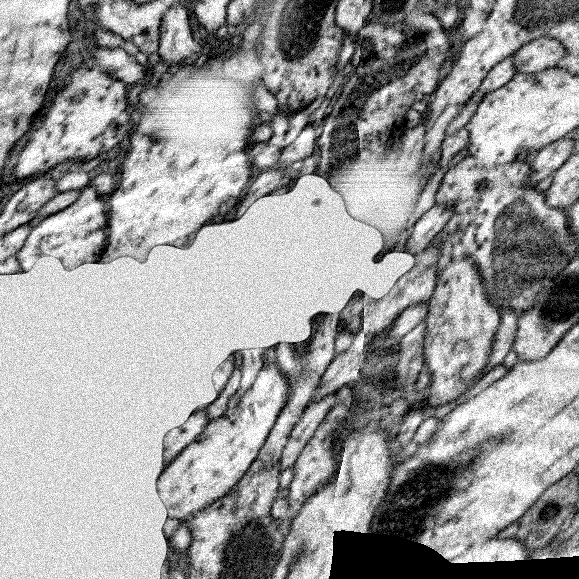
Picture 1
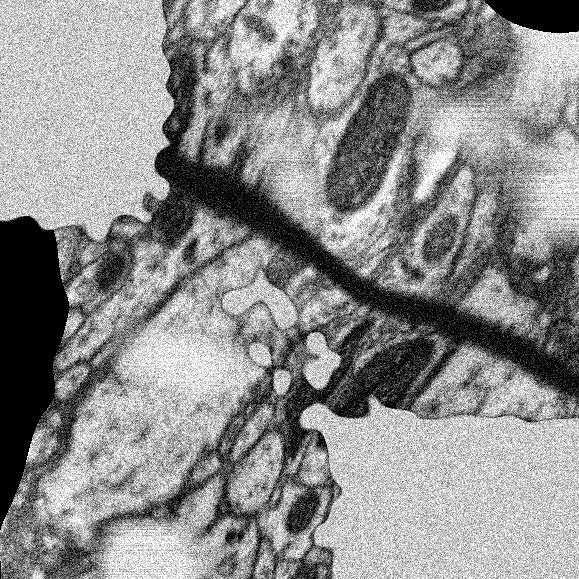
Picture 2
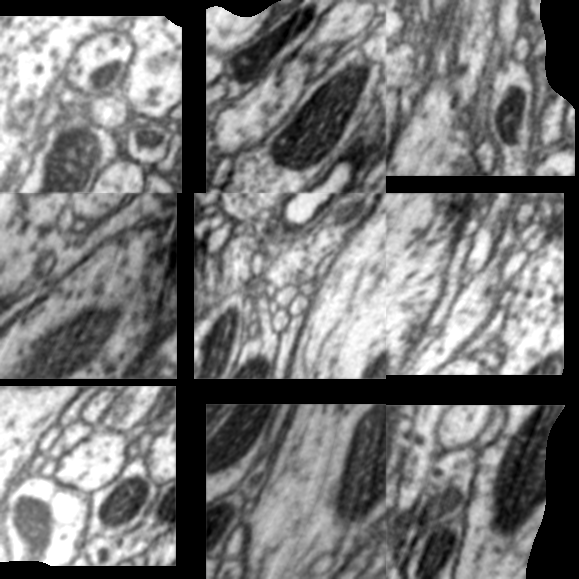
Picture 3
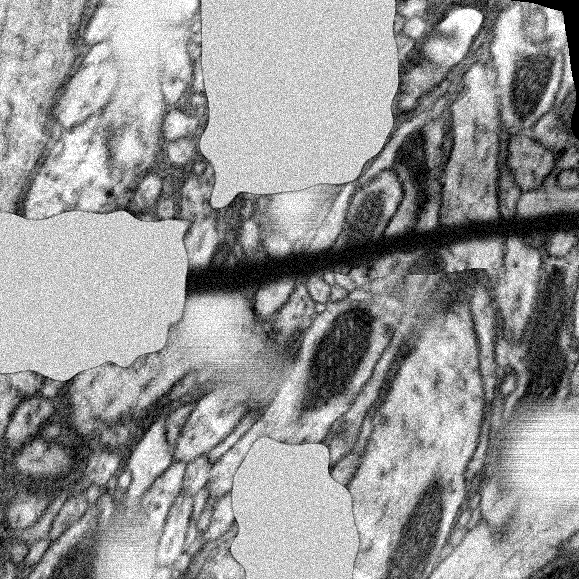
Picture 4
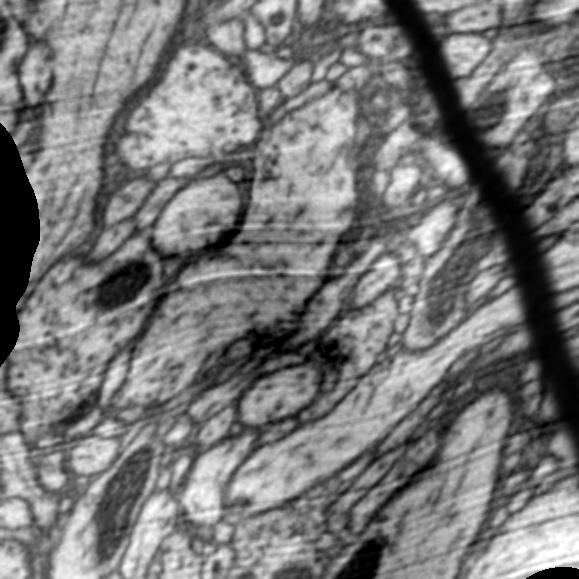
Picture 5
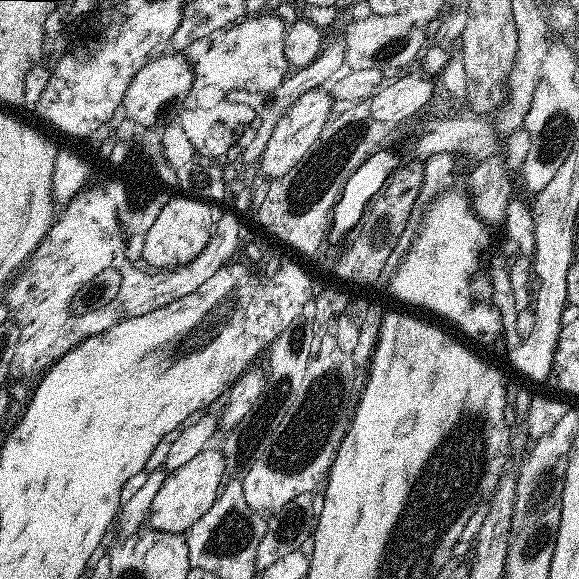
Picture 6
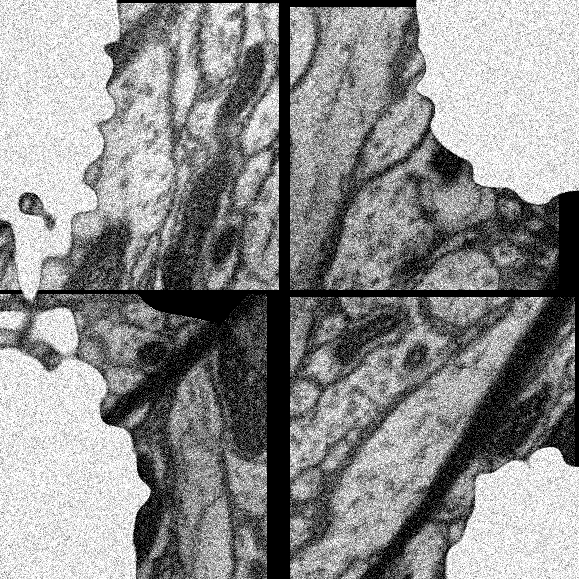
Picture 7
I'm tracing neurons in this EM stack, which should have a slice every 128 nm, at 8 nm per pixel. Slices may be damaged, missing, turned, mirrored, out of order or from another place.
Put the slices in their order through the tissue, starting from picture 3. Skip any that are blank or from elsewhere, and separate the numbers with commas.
3, 6, 2, 7, 4, 5, 1

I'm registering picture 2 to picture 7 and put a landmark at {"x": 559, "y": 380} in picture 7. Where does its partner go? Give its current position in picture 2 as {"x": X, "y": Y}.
{"x": 363, "y": 343}

